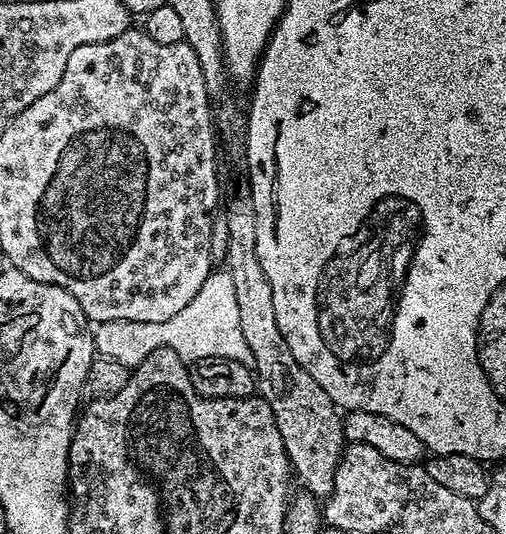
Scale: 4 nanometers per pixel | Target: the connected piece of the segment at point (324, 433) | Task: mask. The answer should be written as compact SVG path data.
M248 197L233 198L223 206L223 221L227 224L227 248L224 265L229 271L231 281L235 284L235 301L239 303L239 328L243 328L243 340L247 340L247 348L251 348L251 356L255 356L255 390L267 404L271 404L271 412L275 416L275 424L279 424L279 434L283 436L285 451L289 457L292 473L302 482L304 489L318 500L324 500L333 492L335 472L341 462L341 453L345 451L345 424L338 407L333 405L331 396L315 384L311 372L295 360L291 348L287 348L287 340L283 340L283 332L279 332L279 320L275 320L275 300L271 300L271 288L263 266L259 264L255 248L255 216L253 203Z

